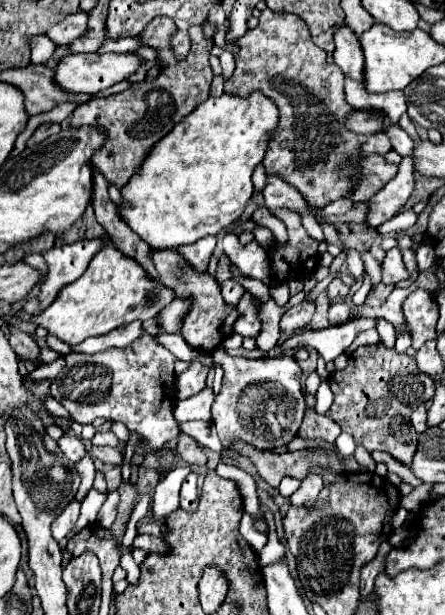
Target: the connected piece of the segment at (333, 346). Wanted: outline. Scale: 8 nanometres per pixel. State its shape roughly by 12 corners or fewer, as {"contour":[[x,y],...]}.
{"contour":[[360,317],[344,325],[306,329],[288,337],[284,349],[312,347],[330,363],[376,319]]}

